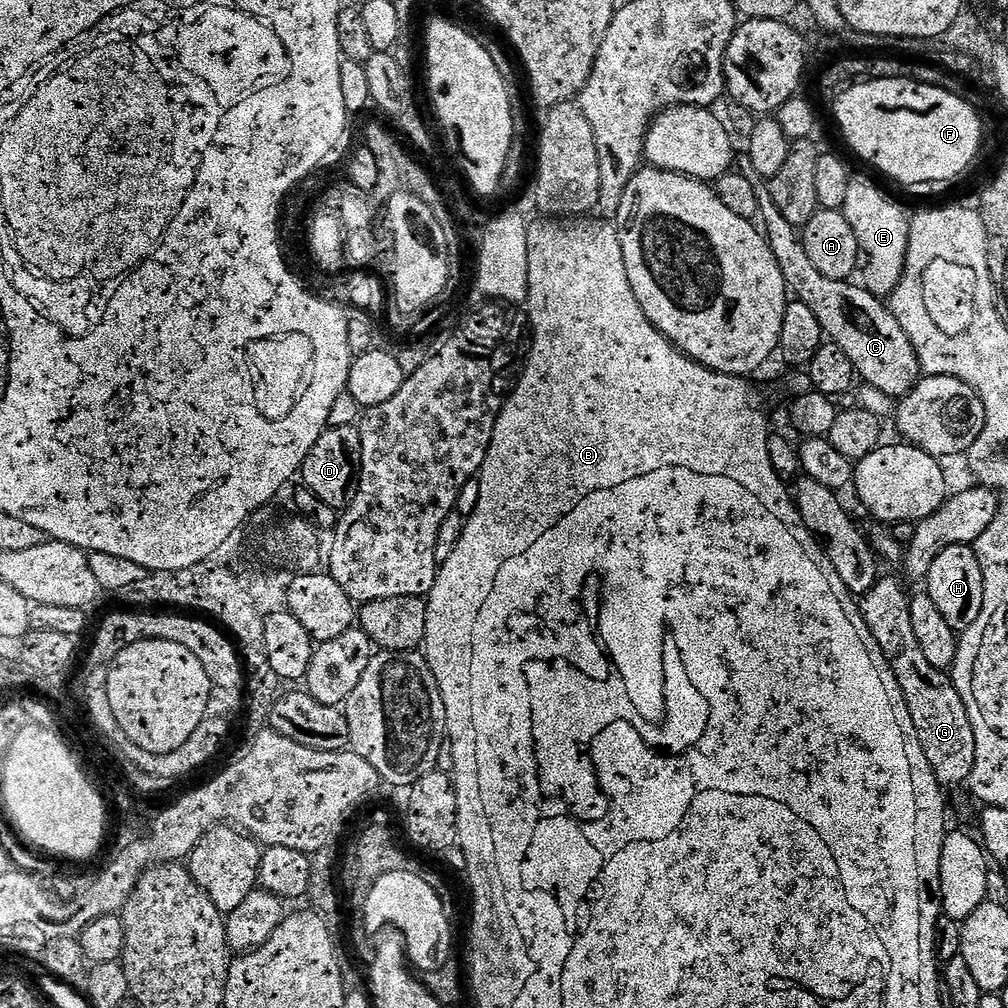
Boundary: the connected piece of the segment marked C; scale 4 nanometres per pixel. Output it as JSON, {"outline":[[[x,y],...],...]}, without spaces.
{"outline":[[[753,172],[747,177],[754,186],[756,212],[762,218],[765,239],[771,246],[775,261],[782,270],[783,280],[788,284],[793,297],[810,308],[827,339],[838,345],[850,358],[855,373],[863,383],[875,386],[893,398],[904,396],[917,382],[919,364],[913,344],[894,318],[891,309],[863,285],[856,286],[848,280],[826,278],[820,273],[810,262],[797,227],[788,222],[776,208],[767,181]]]}

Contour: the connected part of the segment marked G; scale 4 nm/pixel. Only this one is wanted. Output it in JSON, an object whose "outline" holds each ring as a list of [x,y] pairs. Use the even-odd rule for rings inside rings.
{"outline":[[[882,576],[859,597],[858,603],[866,626],[870,626],[870,634],[874,634],[874,642],[878,642],[890,670],[894,670],[894,678],[898,678],[918,742],[922,742],[926,762],[930,762],[936,781],[941,786],[963,785],[974,770],[974,730],[966,706],[952,685],[951,675],[930,666],[926,654],[922,654],[922,646],[918,646],[918,637],[914,635],[914,626],[910,622],[908,593],[896,579]]]}

